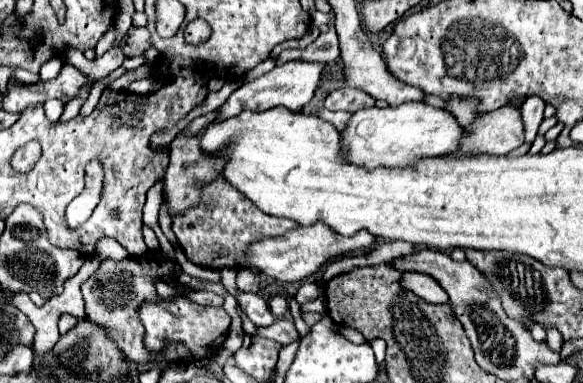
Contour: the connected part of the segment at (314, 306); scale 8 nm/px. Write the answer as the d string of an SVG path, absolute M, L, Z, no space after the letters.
M318 283L318 287L320 287L320 297L318 297L316 301L304 303L304 305L300 307L302 313L306 313L306 311L312 311L312 313L324 313L324 311L326 311L326 309L324 309L324 283Z

